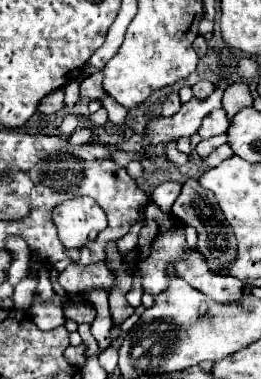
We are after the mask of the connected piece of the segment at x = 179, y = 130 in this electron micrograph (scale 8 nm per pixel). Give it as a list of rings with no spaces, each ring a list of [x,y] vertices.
[[[218,82],[216,90],[208,98],[190,100],[182,104],[180,112],[170,118],[162,118],[162,116],[150,118],[144,130],[148,142],[152,146],[158,146],[158,144],[168,144],[172,140],[178,140],[178,138],[190,138],[192,134],[196,134],[202,124],[202,118],[210,114],[212,110],[222,108],[222,92],[226,90],[226,86],[228,82]]]

